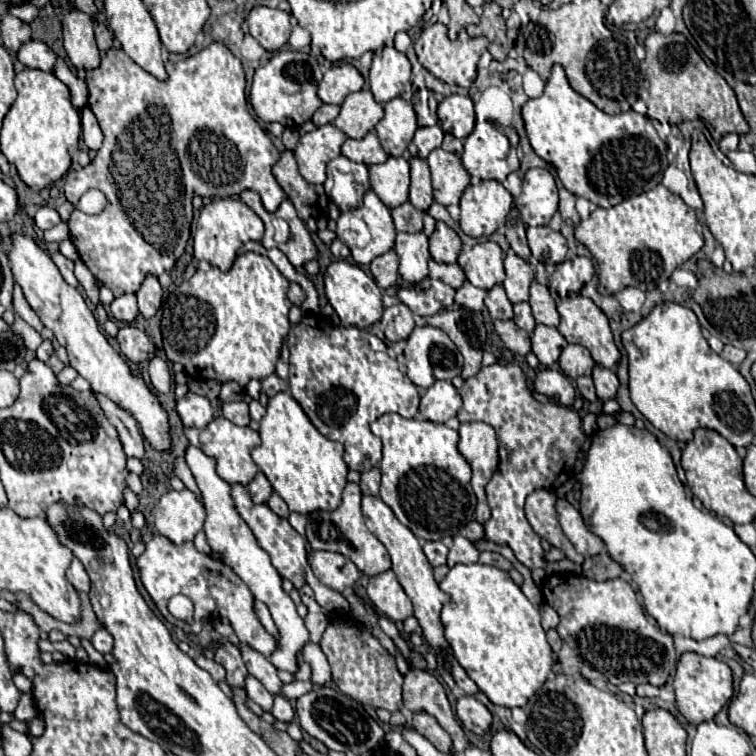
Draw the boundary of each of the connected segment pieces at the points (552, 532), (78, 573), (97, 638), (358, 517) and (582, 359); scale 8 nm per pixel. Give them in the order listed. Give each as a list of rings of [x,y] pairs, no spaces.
[[[535,490],[533,494],[529,494],[525,502],[525,514],[529,524],[541,538],[545,538],[551,546],[559,548],[561,552],[565,552],[565,556],[571,562],[583,564],[583,556],[573,548],[573,544],[567,540],[559,526],[555,514],[555,494],[551,490]]]
[[[73,558],[73,562],[71,562],[71,566],[67,570],[67,578],[75,586],[75,590],[79,590],[79,592],[89,592],[91,590],[91,580],[89,580],[83,564],[77,558]]]
[[[101,628],[101,630],[97,630],[97,632],[93,634],[91,644],[95,646],[97,652],[101,652],[101,654],[109,654],[109,652],[113,650],[113,636],[111,636],[105,628]]]
[[[347,484],[343,490],[343,502],[335,512],[317,512],[307,516],[307,540],[313,550],[331,550],[347,556],[365,576],[383,574],[391,568],[389,554],[385,546],[367,530],[365,518],[361,514],[361,488],[359,484]]]
[[[569,344],[563,348],[561,358],[559,358],[559,366],[561,370],[569,376],[569,378],[579,378],[579,376],[591,376],[591,370],[595,366],[589,350],[581,344]]]

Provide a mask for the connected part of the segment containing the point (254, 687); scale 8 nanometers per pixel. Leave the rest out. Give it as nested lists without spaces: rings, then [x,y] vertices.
[[[247,676],[245,682],[245,692],[249,698],[253,698],[265,712],[269,712],[273,708],[273,696],[265,690],[265,686],[261,686],[261,682],[257,682],[253,676]]]

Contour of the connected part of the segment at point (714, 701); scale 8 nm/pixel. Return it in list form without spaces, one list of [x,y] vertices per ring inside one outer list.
[[[693,652],[683,654],[681,660],[677,662],[677,672],[675,672],[675,696],[677,696],[679,712],[691,724],[701,724],[701,722],[713,720],[717,716],[717,712],[733,696],[731,668],[717,658],[705,658],[701,654],[693,654]]]

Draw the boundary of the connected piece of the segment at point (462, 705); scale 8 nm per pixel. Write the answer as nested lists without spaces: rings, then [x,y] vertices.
[[[467,694],[461,696],[457,700],[455,710],[457,710],[457,716],[463,722],[465,730],[471,730],[479,736],[483,736],[491,730],[491,722],[493,722],[491,712],[485,708],[485,704],[475,700],[473,696],[467,696]]]

